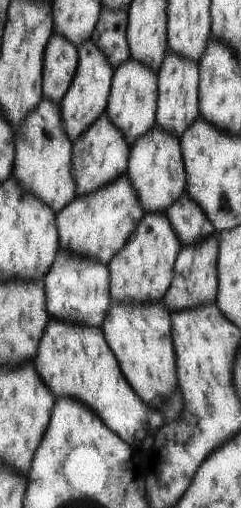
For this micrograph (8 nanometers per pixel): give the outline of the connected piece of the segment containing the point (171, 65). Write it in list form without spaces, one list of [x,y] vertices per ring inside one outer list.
[[[167,50],[165,59],[159,67],[157,75],[157,111],[156,124],[161,127],[161,131],[167,131],[169,135],[181,137],[187,127],[197,119],[199,115],[198,106],[198,85],[199,66],[193,59],[183,59],[175,51]]]

